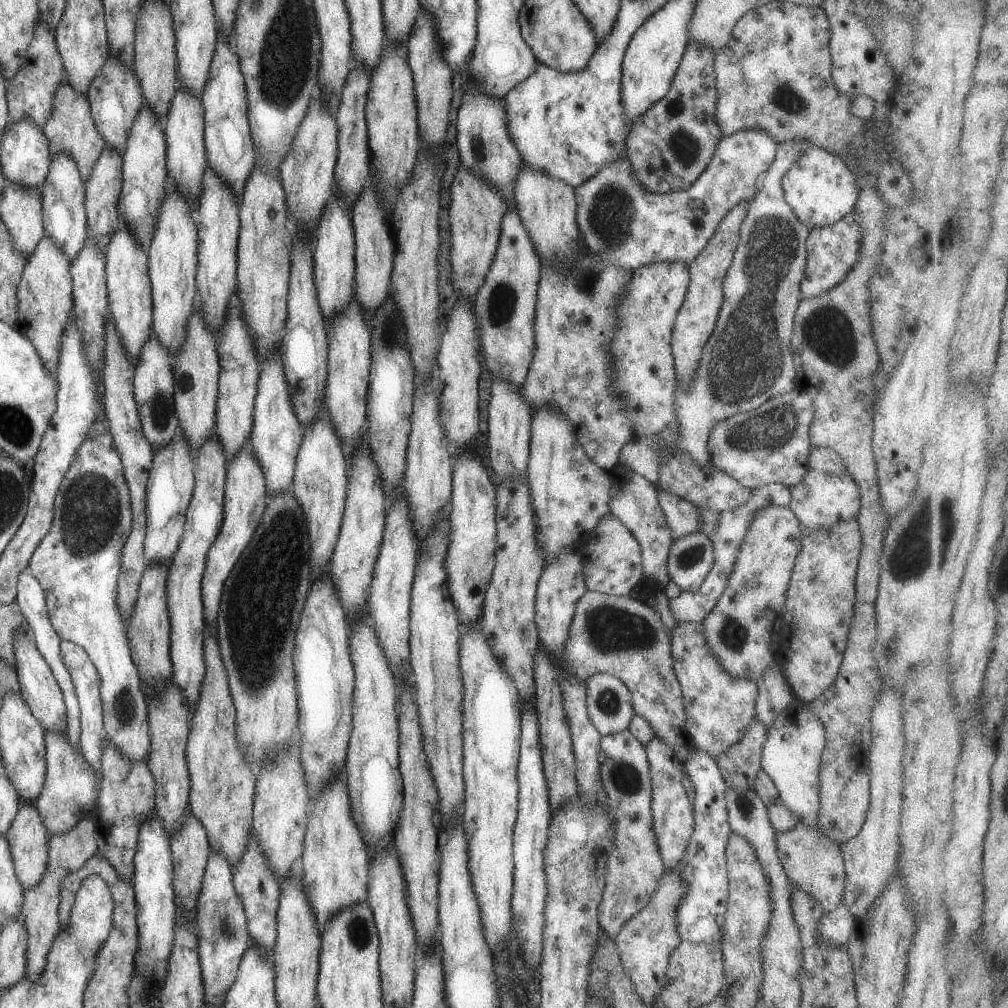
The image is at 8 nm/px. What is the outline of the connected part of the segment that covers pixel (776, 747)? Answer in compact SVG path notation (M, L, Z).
M799 698L783 708L777 718L766 728L765 742L761 747L761 769L773 781L778 792L778 800L789 812L797 816L797 823L808 829L815 829L819 808L819 768L825 730L817 716L809 710L808 702Z

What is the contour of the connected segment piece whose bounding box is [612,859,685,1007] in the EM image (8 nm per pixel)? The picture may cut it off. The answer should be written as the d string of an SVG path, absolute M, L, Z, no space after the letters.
M679 859L679 862L671 870L663 871L663 876L659 880L659 888L651 894L647 904L635 916L629 918L612 938L621 966L623 966L625 974L629 976L635 994L648 1007L651 1007L653 1000L661 994L661 988L665 986L667 980L665 970L667 970L668 958L681 941L675 932L677 924L673 918L677 904L685 896L685 884L683 884L683 878L679 874L681 864L683 862Z

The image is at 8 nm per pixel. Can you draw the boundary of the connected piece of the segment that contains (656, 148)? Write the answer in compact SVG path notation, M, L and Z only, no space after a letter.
M688 44L663 98L633 120L625 139L634 179L648 192L667 194L687 190L707 166L722 137L713 118L717 92L713 50L705 44Z

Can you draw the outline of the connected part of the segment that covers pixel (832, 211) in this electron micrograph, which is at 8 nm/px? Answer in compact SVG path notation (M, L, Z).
M807 146L801 156L789 166L781 178L783 198L808 229L824 227L837 222L852 210L859 190L853 172L837 155L828 153L818 146Z

